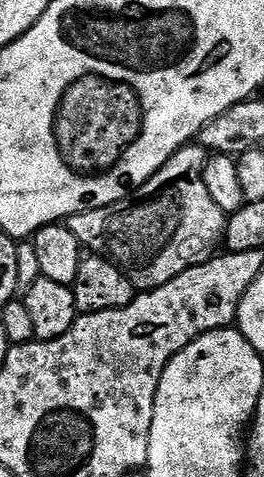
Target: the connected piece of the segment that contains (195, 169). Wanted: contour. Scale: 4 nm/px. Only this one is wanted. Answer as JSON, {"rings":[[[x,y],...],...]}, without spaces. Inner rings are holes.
{"rings":[[[198,144],[182,146],[140,190],[117,204],[75,214],[65,224],[90,253],[111,259],[127,273],[136,291],[161,288],[189,267],[216,257],[224,241],[228,215],[217,208],[203,179],[208,157]]]}

